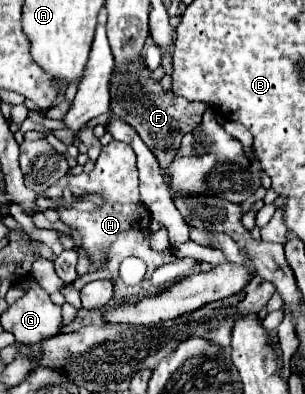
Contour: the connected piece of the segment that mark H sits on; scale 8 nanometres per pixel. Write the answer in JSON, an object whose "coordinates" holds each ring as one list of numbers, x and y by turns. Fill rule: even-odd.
{"coordinates":[[109,142,107,146,103,146,97,162,95,162,95,170,91,174,81,174,81,176,71,176,71,178,61,178,59,182,55,182,45,196,49,200,55,202,55,210,61,218,63,224,67,224,73,232,77,232,83,240,83,244,77,250,79,254,79,262,77,262,77,274,91,274,97,272,99,268,109,268,109,270,119,270,119,264,129,258,141,258,147,264,147,274,145,278,151,276,153,270,157,270,159,266,167,264,167,262,175,262,179,260,171,248,157,252,151,248,151,216,145,208,145,204,141,204,141,196,139,196,139,180,137,180,137,168,135,168,135,152,133,148,129,148,129,144,125,142],[69,186,81,186,85,188,89,194,95,194,99,198,99,206,93,212,81,212,77,208,65,208,61,206,61,190,59,188,69,188],[99,250,107,250,109,252,109,262,99,262,97,254]]}

